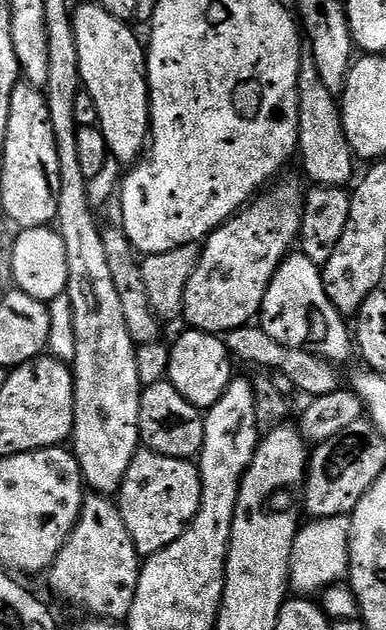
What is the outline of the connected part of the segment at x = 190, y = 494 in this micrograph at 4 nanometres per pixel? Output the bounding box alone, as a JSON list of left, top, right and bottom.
[118,448,202,556]

